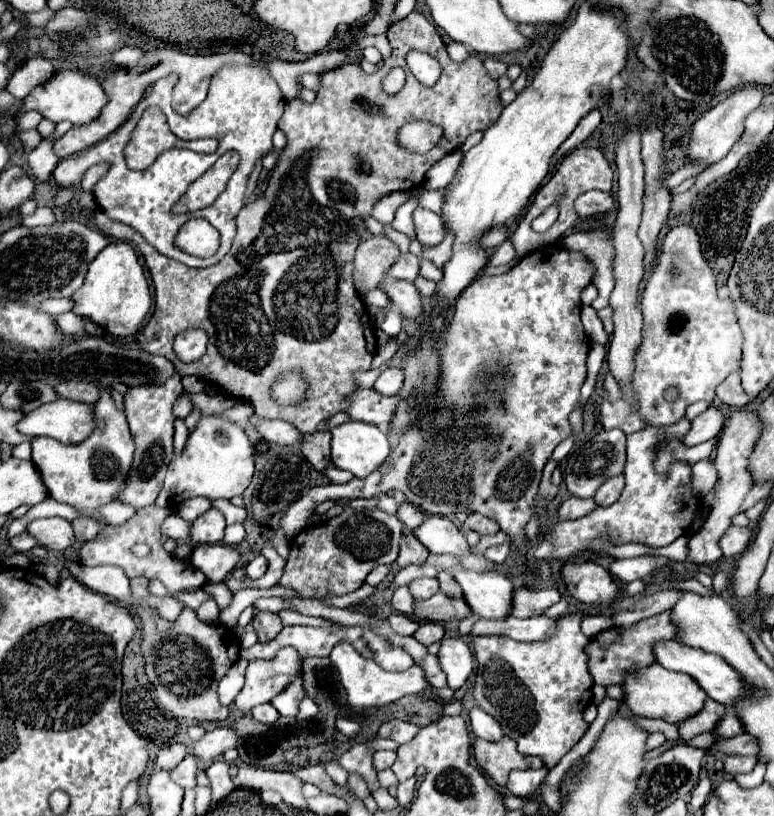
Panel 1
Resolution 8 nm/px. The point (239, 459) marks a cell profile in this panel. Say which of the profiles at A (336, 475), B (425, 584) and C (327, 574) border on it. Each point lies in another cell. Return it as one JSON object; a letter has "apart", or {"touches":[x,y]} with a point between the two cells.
{"A":"apart","B":"apart","C":"apart"}

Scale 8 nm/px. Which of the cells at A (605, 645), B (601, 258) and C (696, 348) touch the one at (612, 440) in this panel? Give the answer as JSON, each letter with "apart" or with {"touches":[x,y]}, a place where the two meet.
{"A":"apart","B":"apart","C":{"touches":[616,428]}}

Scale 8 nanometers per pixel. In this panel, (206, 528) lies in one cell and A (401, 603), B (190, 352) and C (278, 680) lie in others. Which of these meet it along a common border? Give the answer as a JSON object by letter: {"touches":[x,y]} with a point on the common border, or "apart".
{"A":"apart","B":"apart","C":"apart"}

